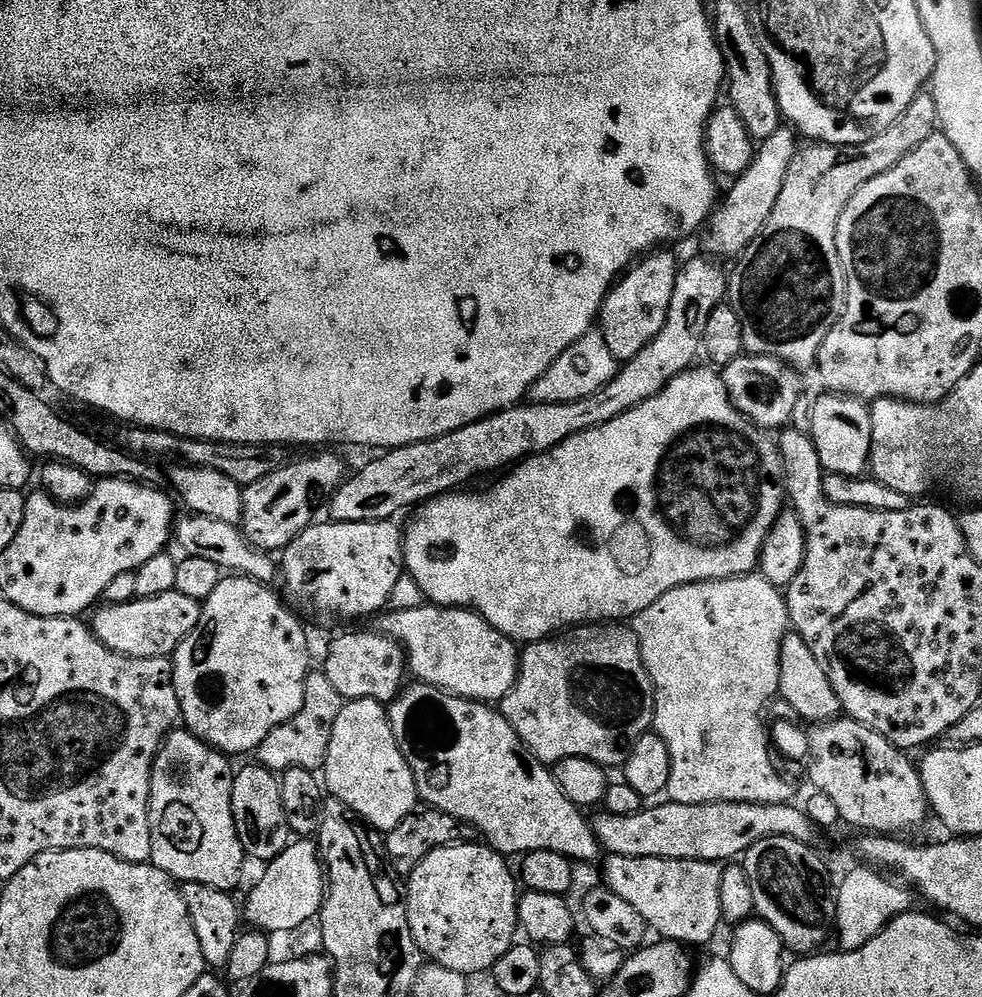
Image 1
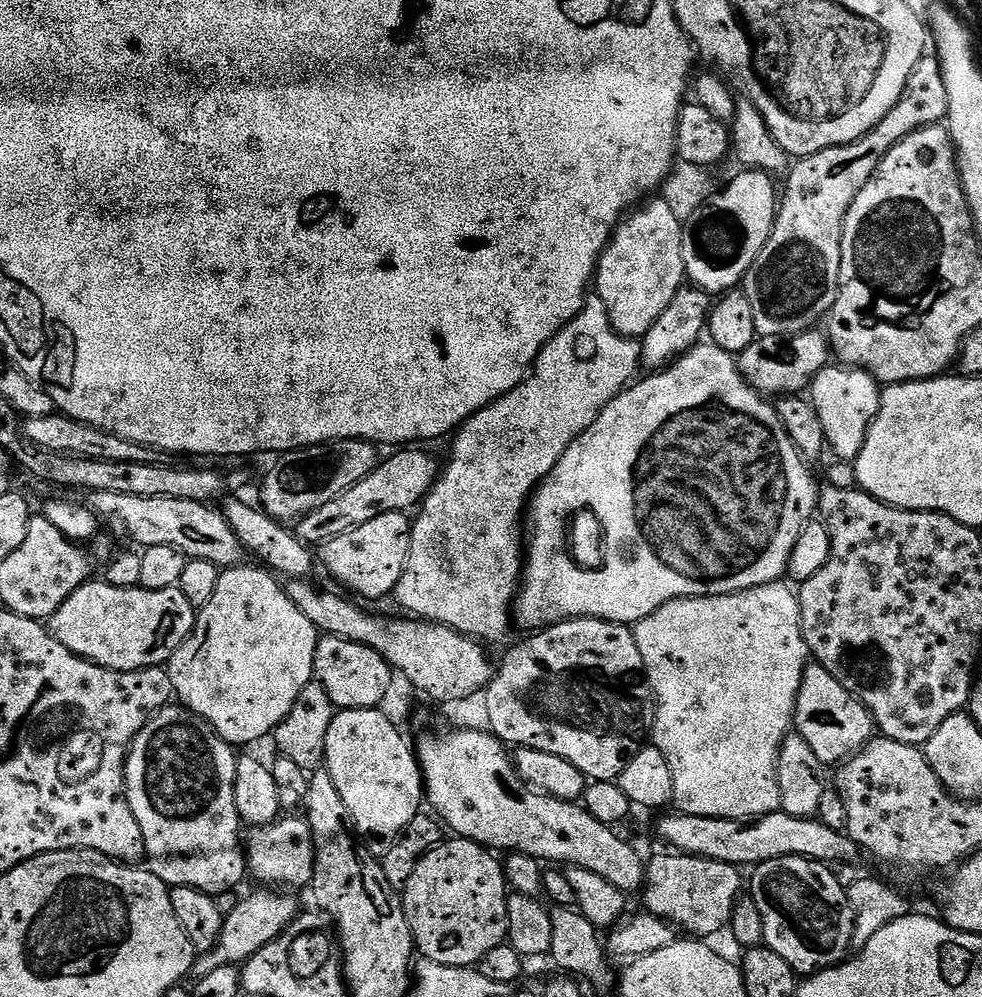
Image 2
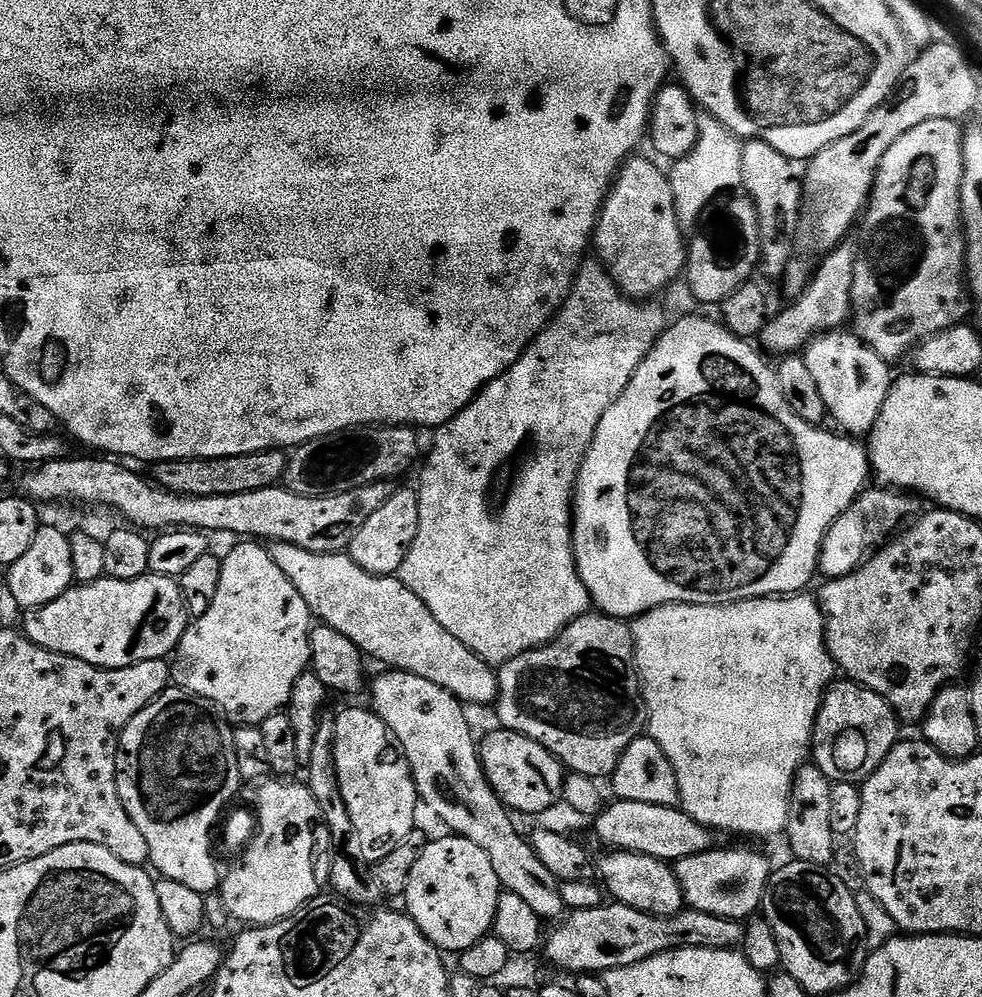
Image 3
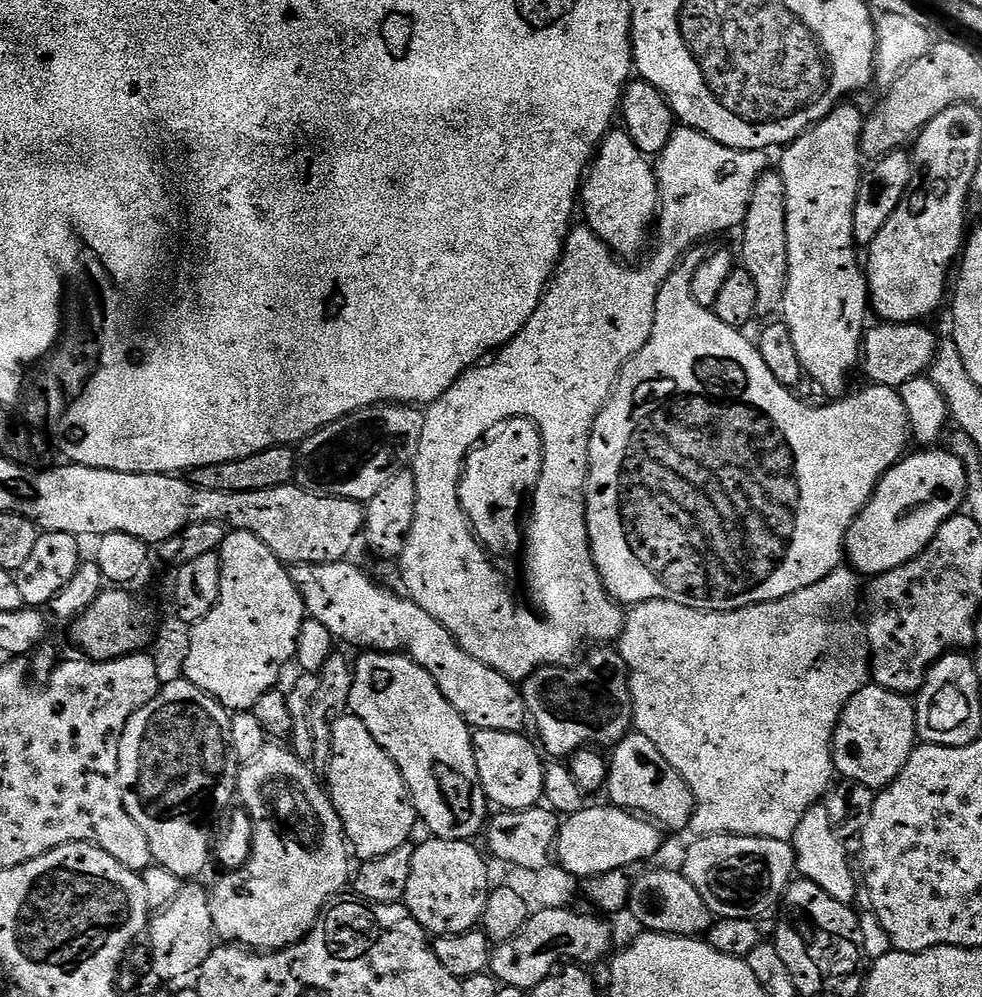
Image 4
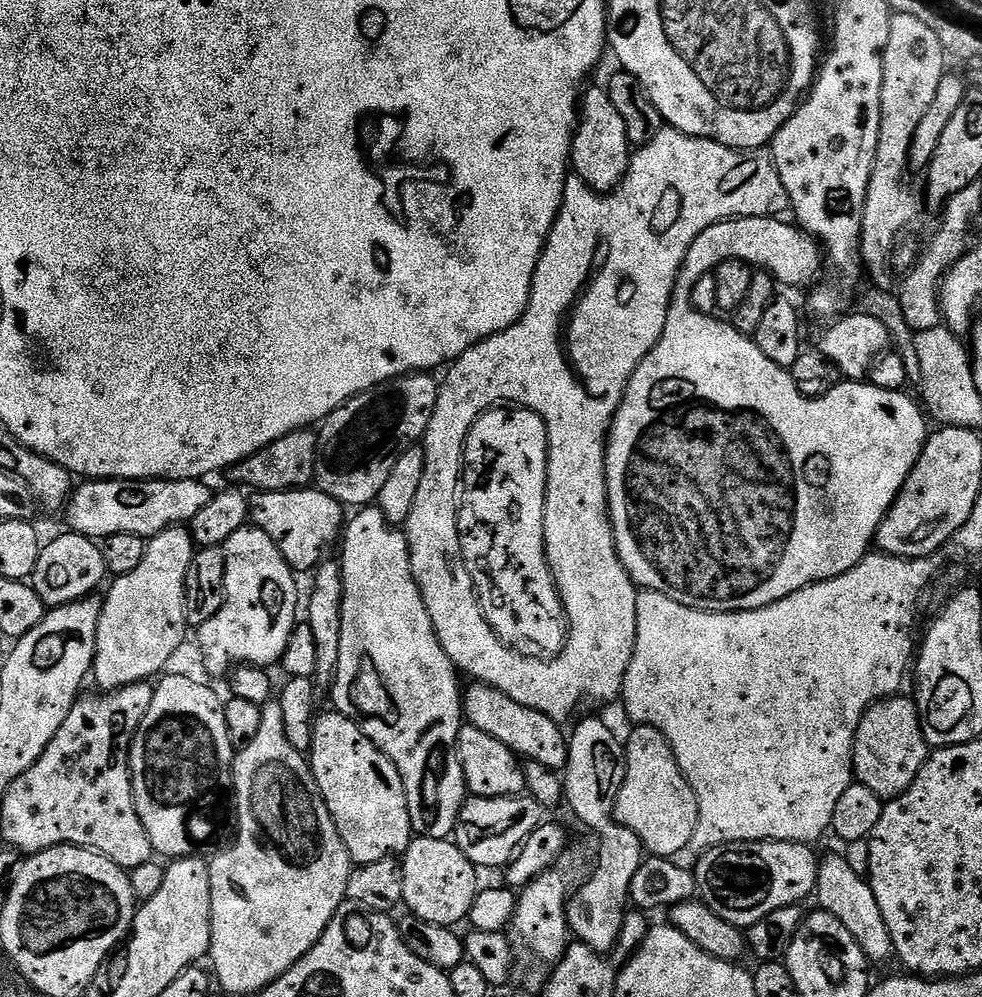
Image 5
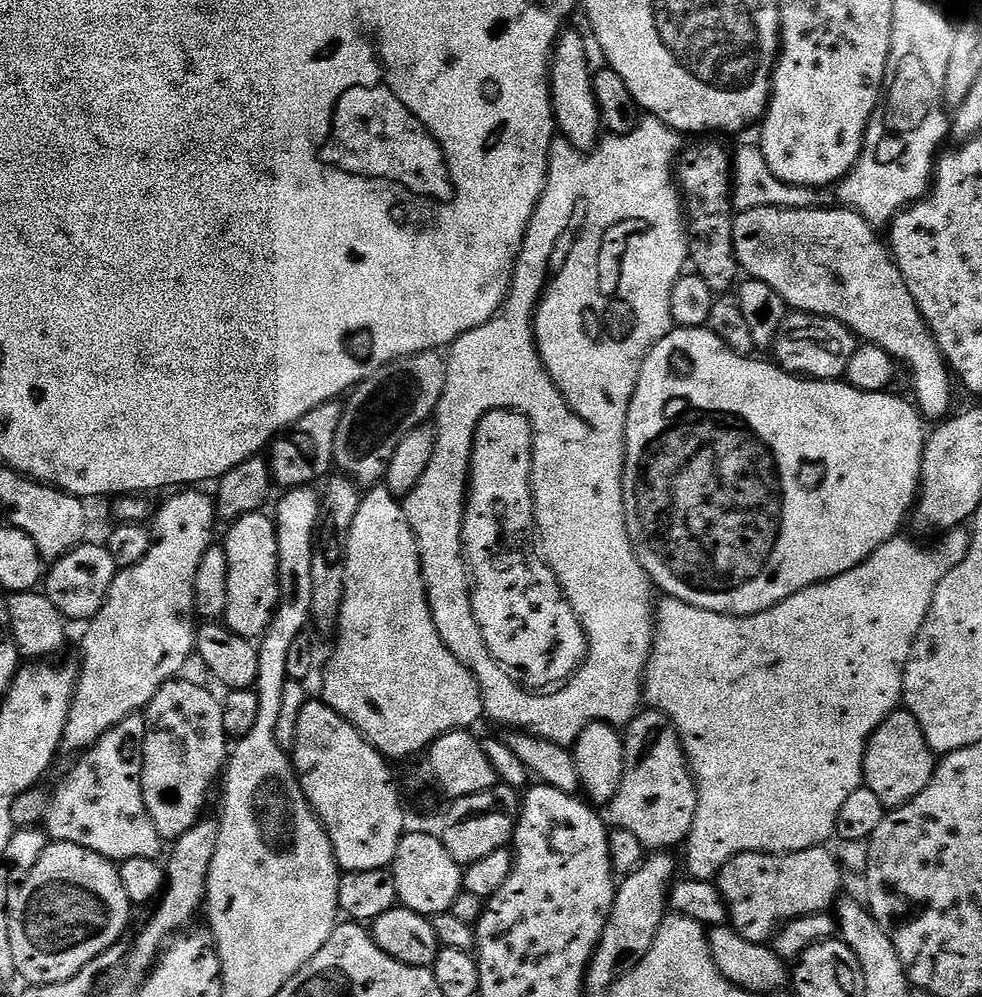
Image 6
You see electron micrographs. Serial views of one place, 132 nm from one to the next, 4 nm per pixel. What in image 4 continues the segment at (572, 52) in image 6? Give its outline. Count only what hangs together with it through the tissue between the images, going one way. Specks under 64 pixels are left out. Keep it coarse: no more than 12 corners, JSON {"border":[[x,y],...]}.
{"border":[[604,135],[582,181],[586,227],[617,257],[650,244],[653,161]]}

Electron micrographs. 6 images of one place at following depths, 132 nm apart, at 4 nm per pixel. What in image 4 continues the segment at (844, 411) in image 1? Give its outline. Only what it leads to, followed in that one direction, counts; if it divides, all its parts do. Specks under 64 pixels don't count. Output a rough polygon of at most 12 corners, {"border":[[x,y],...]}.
{"border":[[865,117],[783,149],[782,322],[829,397],[870,316],[854,202]]}

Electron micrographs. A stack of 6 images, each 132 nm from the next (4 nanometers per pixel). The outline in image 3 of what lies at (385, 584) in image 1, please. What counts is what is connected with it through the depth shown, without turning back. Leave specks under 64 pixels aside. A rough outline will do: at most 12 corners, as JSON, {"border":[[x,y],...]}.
{"border":[[397,487],[347,555],[396,576],[418,538],[419,495]]}

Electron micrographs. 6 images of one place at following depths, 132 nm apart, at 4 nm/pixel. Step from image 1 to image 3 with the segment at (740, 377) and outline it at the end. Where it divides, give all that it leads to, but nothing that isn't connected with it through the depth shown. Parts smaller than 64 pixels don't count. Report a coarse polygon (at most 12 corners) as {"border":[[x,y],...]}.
{"border":[[845,238],[808,289],[758,337],[776,358],[803,353],[852,311],[858,244]]}

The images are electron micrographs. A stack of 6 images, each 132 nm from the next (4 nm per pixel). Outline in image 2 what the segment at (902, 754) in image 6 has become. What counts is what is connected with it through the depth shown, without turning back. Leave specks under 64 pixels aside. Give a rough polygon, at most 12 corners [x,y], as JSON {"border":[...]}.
{"border":[[815,662],[802,674],[794,728],[825,766],[874,736],[872,716]]}

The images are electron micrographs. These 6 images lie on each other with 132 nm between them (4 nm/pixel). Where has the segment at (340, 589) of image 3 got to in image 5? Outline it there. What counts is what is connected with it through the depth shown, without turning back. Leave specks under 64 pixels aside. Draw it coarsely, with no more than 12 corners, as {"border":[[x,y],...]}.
{"border":[[463,689],[464,720],[524,760],[564,770],[569,737],[502,690]]}

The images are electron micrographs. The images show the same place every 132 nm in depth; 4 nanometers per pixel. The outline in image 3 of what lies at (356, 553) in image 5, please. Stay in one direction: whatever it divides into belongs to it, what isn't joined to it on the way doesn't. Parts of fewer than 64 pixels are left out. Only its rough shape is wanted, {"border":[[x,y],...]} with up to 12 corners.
{"border":[[384,670],[370,708],[417,797],[541,920],[561,883],[480,765],[465,705]]}

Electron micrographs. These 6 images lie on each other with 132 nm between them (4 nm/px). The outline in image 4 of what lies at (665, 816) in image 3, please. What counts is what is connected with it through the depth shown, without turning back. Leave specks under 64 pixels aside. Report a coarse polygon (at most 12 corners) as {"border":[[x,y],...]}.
{"border":[[585,806],[555,859],[587,878],[648,860],[661,829],[622,808]]}

